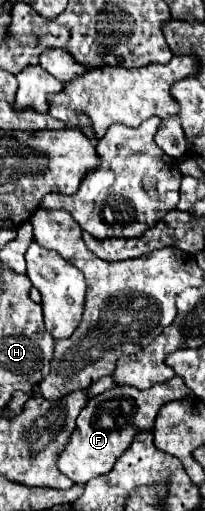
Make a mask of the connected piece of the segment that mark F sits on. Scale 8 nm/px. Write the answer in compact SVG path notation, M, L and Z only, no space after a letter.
M179 376L165 384L155 384L149 390L139 390L133 386L115 386L101 396L89 400L77 418L77 428L71 436L67 448L59 454L59 470L71 478L75 484L87 484L91 478L107 474L115 460L129 448L137 432L151 432L155 428L155 418L159 408L171 400L171 388L176 388Z

